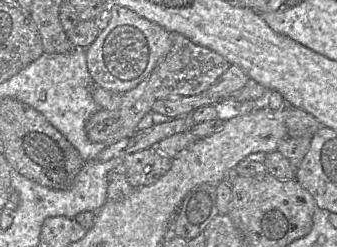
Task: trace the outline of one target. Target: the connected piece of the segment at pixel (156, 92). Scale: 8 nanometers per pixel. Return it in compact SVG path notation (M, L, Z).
M169 32L171 49L148 77L135 88L124 93L121 107L109 111L98 109L87 120L85 131L90 141L107 147L132 136L141 119L150 113L155 101L175 96L194 96L206 91L230 67L218 53L197 45L177 32Z

